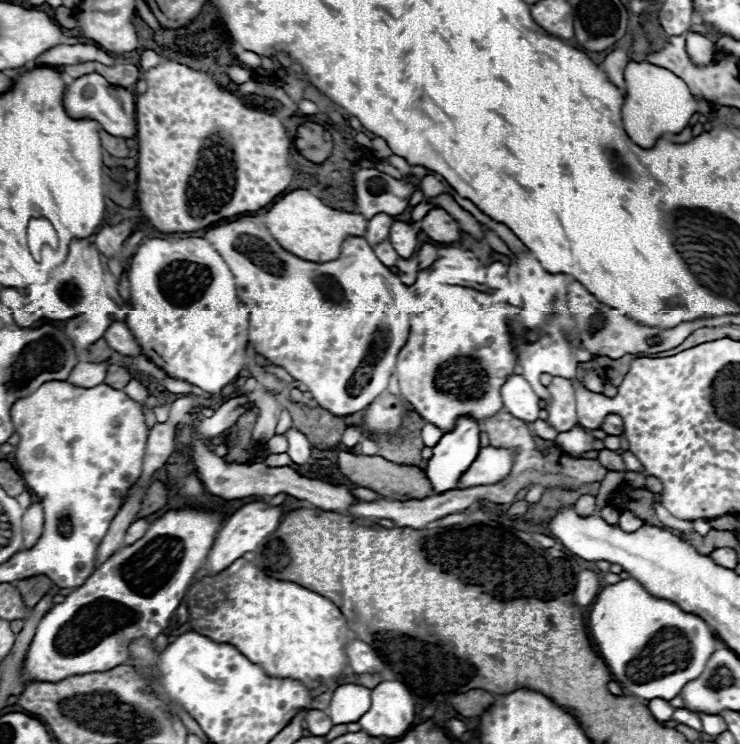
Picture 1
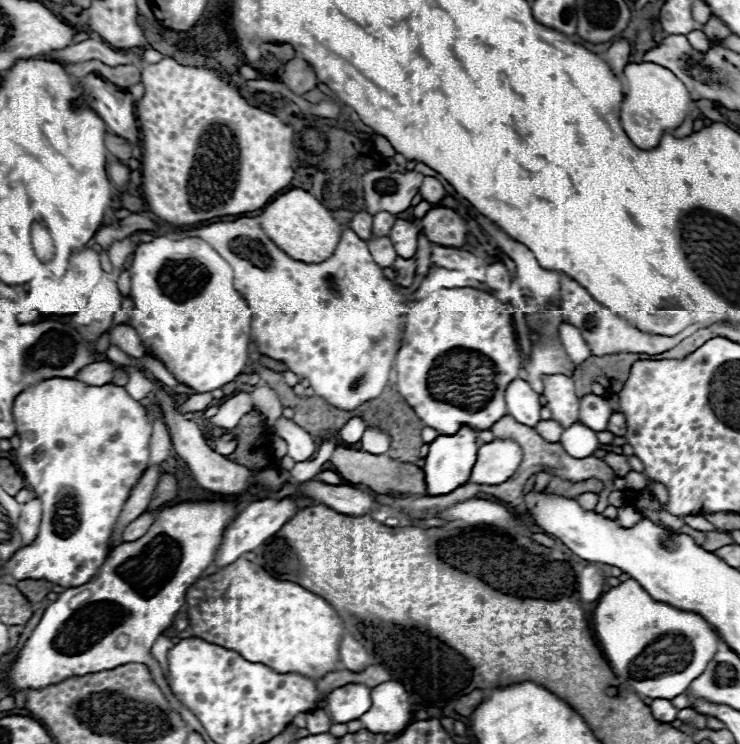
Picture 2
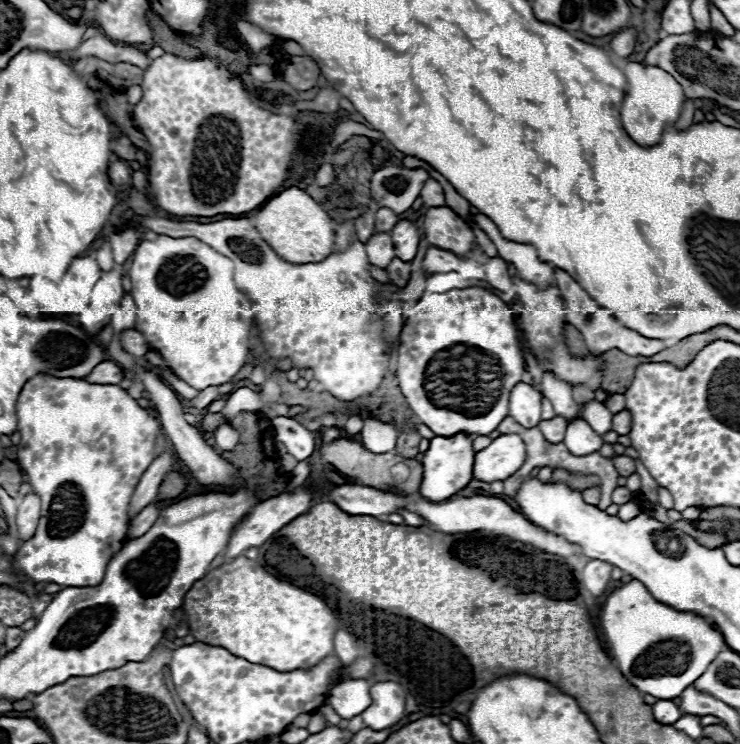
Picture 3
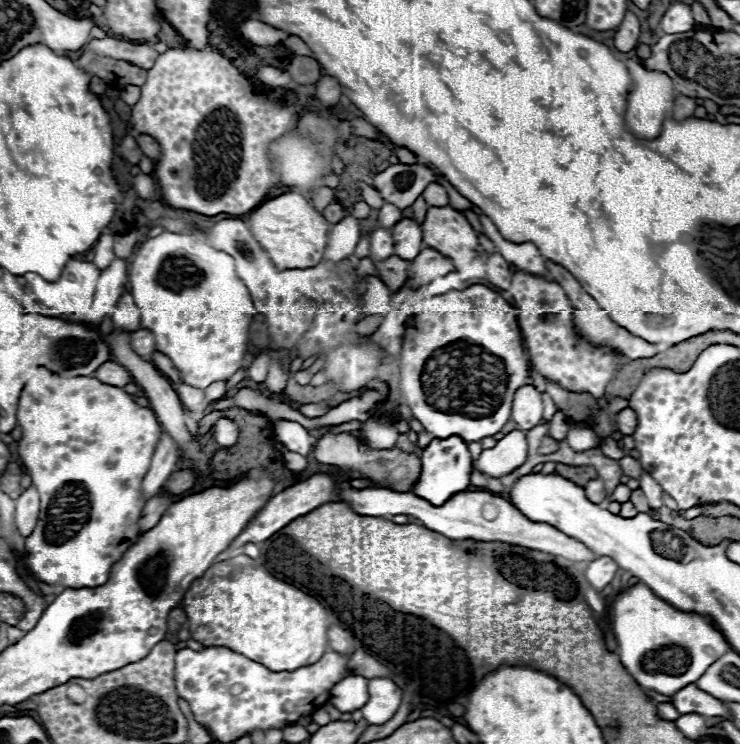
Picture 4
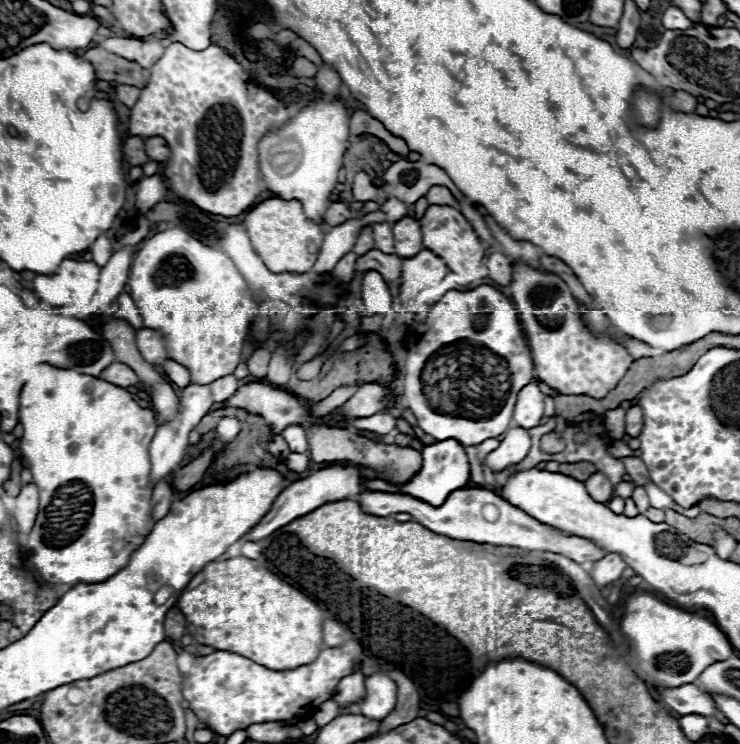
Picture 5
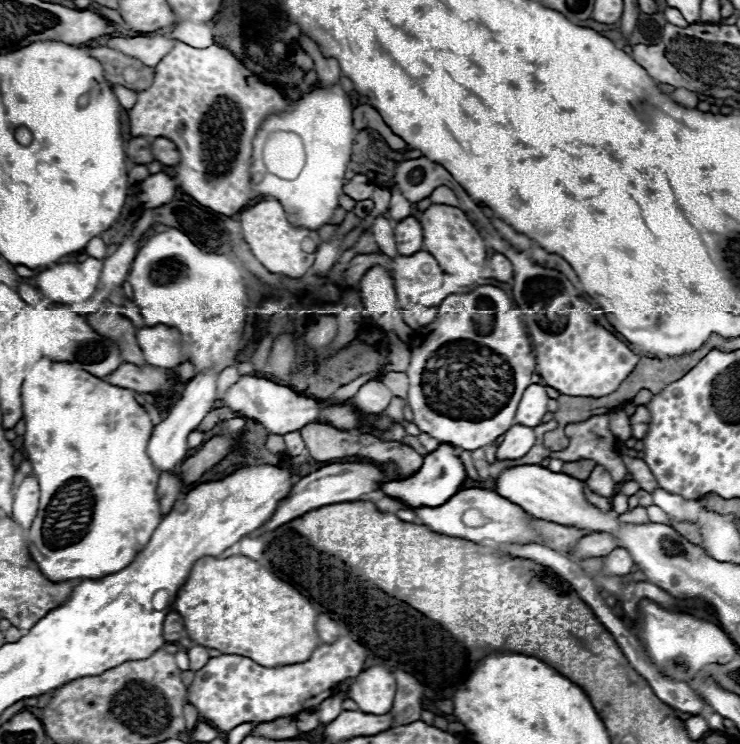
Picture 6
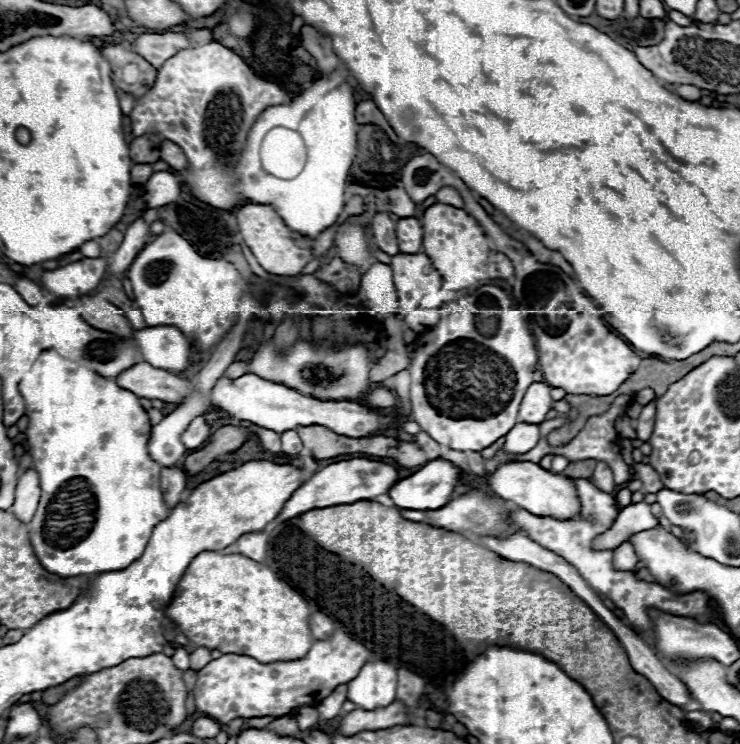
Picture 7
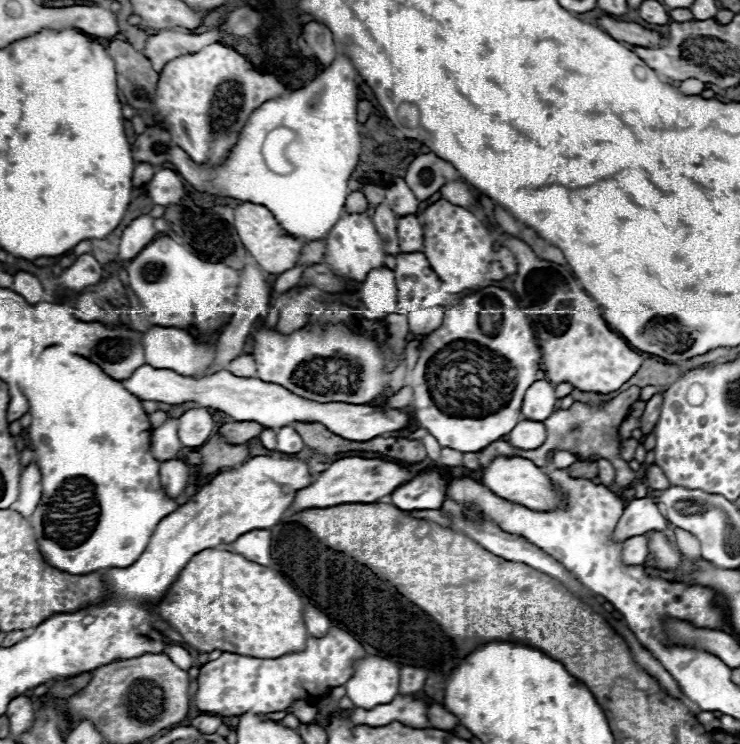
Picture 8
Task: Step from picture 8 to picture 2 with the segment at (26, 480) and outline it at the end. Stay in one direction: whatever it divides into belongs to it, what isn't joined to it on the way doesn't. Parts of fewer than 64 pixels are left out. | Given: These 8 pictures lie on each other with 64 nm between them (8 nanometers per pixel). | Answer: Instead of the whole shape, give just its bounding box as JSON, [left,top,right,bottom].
[18,500,42,546]

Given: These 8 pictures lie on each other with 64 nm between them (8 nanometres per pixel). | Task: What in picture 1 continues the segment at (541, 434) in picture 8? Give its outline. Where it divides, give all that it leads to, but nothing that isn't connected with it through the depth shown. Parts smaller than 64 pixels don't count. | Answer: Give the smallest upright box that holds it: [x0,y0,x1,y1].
[456,448,514,490]

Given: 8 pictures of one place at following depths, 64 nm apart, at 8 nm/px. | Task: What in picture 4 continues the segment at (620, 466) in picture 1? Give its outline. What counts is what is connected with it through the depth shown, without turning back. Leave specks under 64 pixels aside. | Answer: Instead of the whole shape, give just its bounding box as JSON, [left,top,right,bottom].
[618,456,642,478]

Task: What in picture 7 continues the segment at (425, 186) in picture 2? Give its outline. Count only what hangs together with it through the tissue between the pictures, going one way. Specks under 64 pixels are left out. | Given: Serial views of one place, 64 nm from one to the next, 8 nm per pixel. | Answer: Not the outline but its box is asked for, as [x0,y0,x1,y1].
[434,186,464,208]

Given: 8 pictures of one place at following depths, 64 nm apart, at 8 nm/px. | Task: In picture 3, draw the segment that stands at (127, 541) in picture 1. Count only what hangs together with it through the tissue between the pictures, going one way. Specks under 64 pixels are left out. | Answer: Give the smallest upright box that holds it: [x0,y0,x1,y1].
[128,504,160,538]

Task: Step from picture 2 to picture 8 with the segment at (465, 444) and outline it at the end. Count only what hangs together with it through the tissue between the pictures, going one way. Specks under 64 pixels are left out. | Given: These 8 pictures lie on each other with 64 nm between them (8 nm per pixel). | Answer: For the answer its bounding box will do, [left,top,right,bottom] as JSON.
[392,466,450,510]

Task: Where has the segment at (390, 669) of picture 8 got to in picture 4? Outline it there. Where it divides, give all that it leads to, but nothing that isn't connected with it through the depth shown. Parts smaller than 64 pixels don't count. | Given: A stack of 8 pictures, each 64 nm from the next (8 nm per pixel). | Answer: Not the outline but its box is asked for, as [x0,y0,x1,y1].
[362,678,402,726]

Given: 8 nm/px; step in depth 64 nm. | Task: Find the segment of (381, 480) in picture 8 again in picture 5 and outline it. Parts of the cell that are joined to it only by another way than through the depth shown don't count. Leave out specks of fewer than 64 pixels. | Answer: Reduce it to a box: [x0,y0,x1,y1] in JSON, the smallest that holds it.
[240,466,366,542]

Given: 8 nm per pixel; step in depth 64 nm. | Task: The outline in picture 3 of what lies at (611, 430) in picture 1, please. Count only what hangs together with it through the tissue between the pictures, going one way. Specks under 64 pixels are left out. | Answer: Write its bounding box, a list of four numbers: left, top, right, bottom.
[612,410,630,436]

